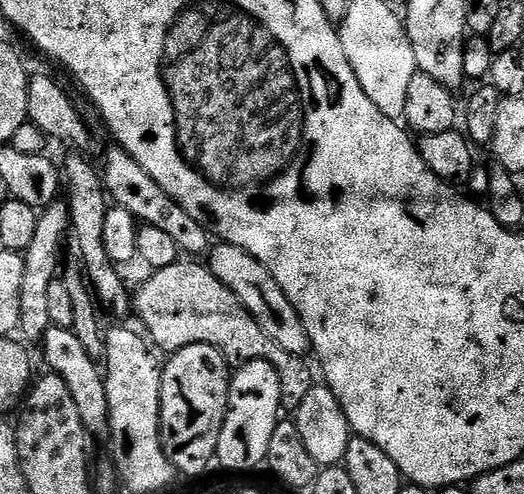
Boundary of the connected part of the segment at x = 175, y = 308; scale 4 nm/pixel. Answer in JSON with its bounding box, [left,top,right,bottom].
[133,259,317,411]

